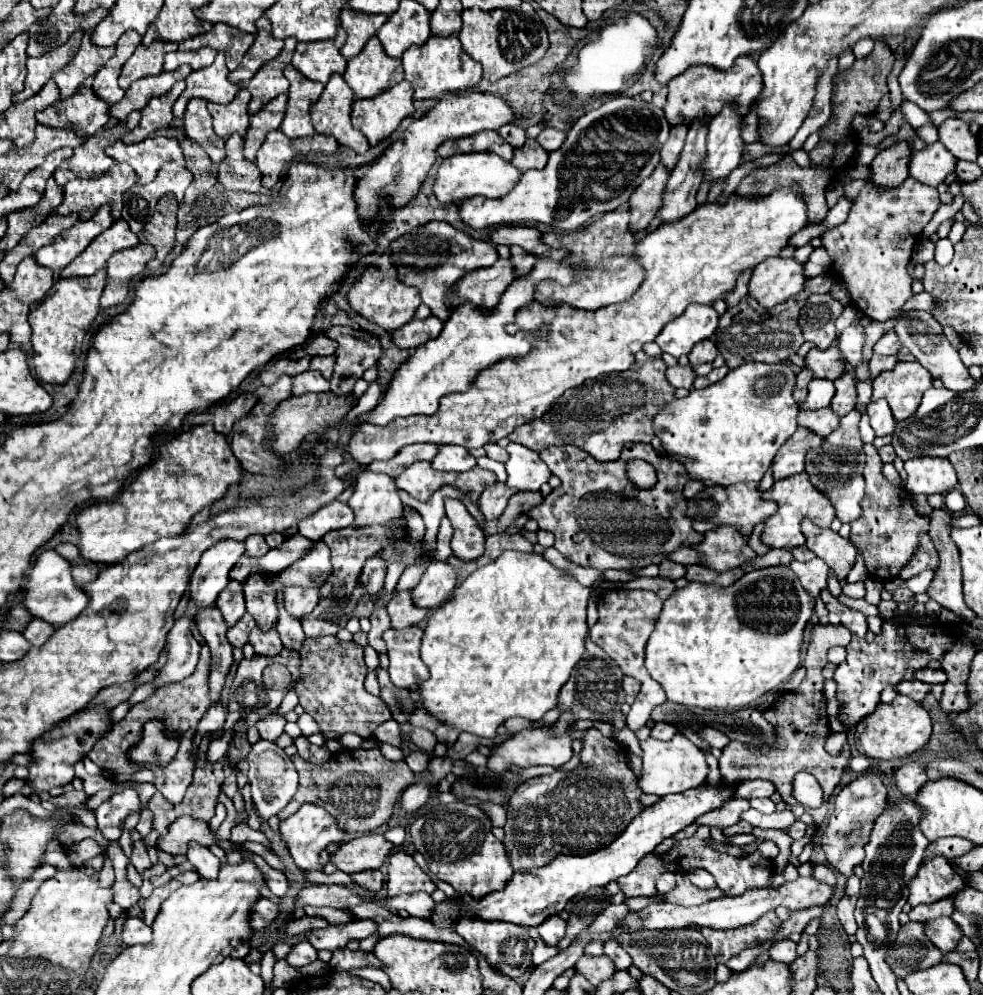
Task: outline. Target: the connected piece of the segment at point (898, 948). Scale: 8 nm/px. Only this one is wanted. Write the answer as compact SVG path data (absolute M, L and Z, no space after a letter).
M907 922L901 926L895 944L887 952L887 962L897 978L905 978L911 972L931 968L939 964L943 952L929 942L925 936L925 924L921 922Z

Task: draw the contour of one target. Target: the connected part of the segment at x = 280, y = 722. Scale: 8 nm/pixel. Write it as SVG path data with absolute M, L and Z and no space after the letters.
M265 716L265 718L261 718L255 726L257 726L257 730L259 730L259 734L261 734L263 740L275 742L275 740L283 734L285 722L287 722L287 720L281 718L281 716Z

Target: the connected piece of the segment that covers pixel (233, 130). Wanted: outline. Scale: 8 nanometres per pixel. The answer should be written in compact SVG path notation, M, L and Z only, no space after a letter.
M241 88L233 102L221 106L221 104L209 104L209 112L213 116L213 128L217 136L229 138L231 134L245 136L249 128L249 116L247 116L247 104L251 100L251 94L247 88Z

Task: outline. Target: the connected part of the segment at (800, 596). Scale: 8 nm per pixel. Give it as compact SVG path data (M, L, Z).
M773 566L773 568L759 568L759 570L753 570L753 572L747 572L741 580L737 580L735 584L731 584L727 588L721 588L717 584L695 584L695 582L691 582L689 586L685 586L681 590L675 590L663 602L661 616L659 616L659 620L655 624L655 630L653 630L653 634L651 634L651 638L647 640L647 646L645 646L645 668L649 670L651 678L661 684L661 688L667 694L667 700L671 700L671 702L685 704L685 706L699 706L699 708L743 708L743 706L749 706L751 702L755 702L765 692L775 690L779 684L789 680L789 676L797 670L801 634L803 634L803 628L809 622L811 614L813 614L813 600L803 590L799 578L795 576L795 572L789 566Z

